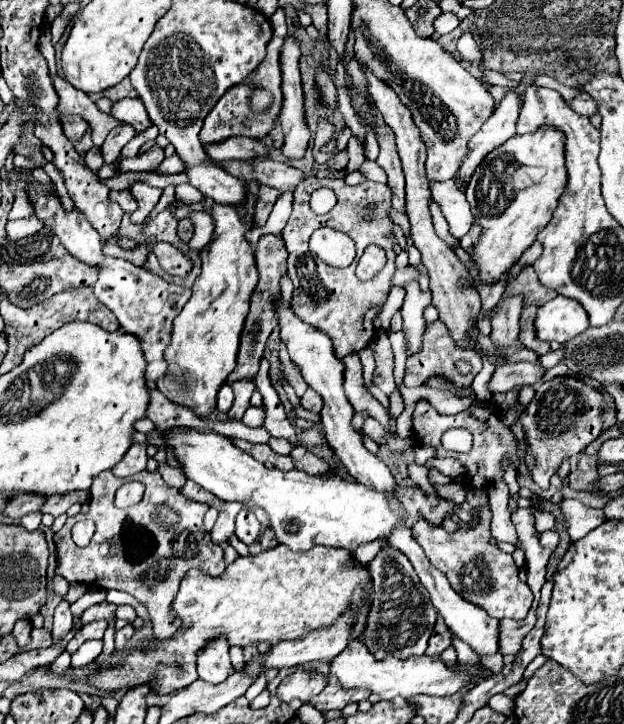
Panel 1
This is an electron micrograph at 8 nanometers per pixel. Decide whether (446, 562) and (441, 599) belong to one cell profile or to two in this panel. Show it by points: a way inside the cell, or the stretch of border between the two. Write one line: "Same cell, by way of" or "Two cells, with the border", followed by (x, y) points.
Two cells, with the border (415, 539), (416, 543), (424, 550), (430, 563), (448, 578), (452, 589), (455, 589), (462, 599), (480, 607)

